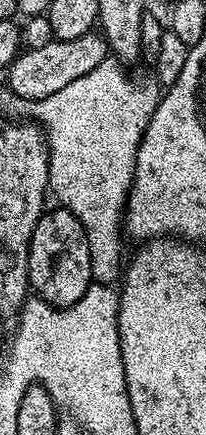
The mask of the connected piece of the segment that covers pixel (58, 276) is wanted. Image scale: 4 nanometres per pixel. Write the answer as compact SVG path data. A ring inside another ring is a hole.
M55 206L55 209L44 211L43 217L37 222L37 226L31 235L29 246L28 278L34 295L52 304L55 308L67 308L76 304L83 297L85 290L93 283L93 269L89 262L89 244L86 242L85 230L81 222L65 207Z

